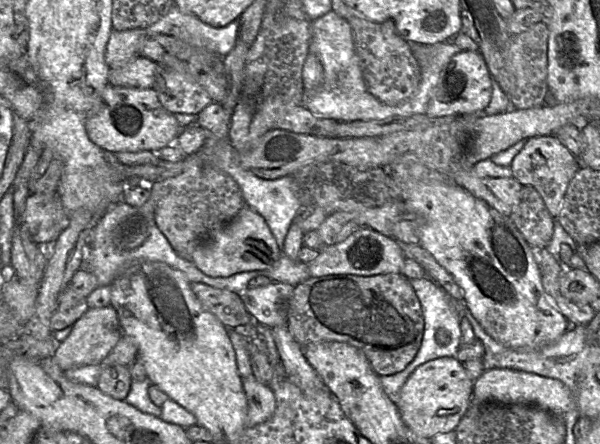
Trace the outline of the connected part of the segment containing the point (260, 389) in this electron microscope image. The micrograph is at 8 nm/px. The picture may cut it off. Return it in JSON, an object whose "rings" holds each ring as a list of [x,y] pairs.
{"rings":[[[254,375],[242,378],[247,397],[246,427],[257,426],[271,418],[276,401],[270,386],[260,382]]]}

